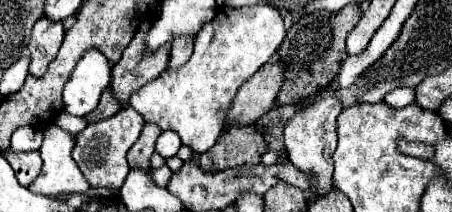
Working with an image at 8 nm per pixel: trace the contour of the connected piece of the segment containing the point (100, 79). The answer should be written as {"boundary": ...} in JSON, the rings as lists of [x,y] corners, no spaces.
{"boundary":[[[96,47],[86,49],[64,87],[64,111],[84,117],[96,109],[98,99],[110,81],[112,65],[104,59],[104,53]]]}

